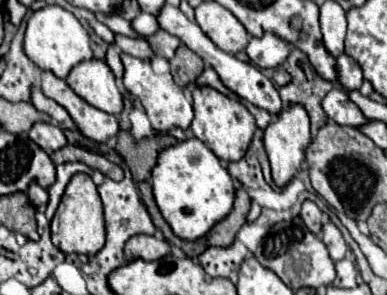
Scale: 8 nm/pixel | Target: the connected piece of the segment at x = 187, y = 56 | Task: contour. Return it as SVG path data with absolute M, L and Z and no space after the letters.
M180 44L174 58L170 58L170 70L178 86L186 86L196 82L196 78L204 70L204 62L198 54L194 54L188 46Z

